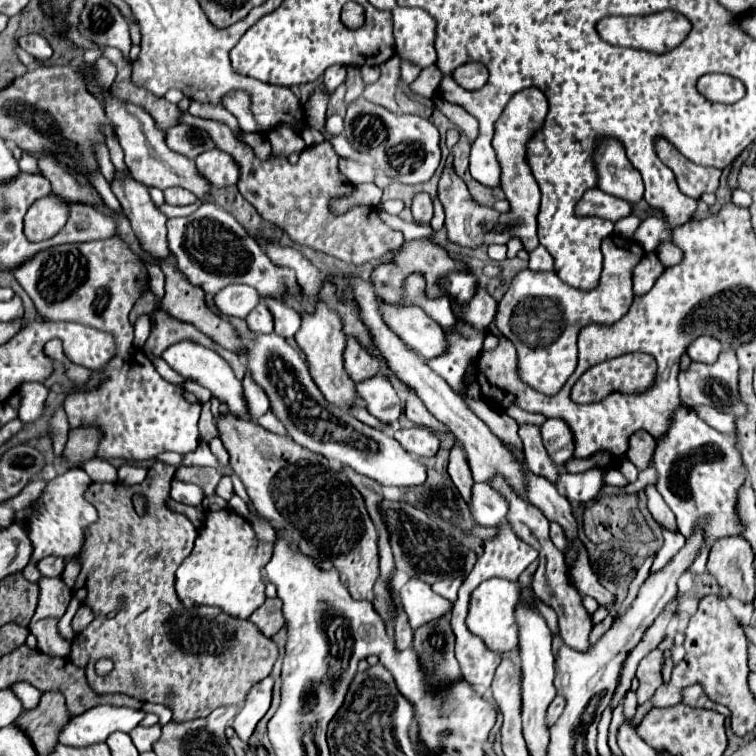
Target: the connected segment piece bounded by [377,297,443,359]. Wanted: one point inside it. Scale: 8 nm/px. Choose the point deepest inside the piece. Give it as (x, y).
(410, 324)

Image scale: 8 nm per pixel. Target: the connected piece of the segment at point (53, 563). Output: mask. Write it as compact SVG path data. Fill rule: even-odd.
M55 555L43 557L41 561L37 561L37 569L41 571L43 577L59 577L63 573L63 569L65 569L65 559L55 557Z

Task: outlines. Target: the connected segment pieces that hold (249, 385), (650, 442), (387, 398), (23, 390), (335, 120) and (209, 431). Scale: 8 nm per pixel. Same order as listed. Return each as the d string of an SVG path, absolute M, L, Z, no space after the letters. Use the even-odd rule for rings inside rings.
M249 373L243 379L243 395L245 395L245 403L247 403L247 415L251 421L257 421L261 415L265 415L269 411L267 395L263 393L263 389L259 389L259 385L255 385L251 381Z
M637 431L629 439L627 457L637 465L637 469L645 469L651 463L651 453L655 449L655 439L647 431Z
M371 377L357 385L357 393L365 401L367 411L385 425L395 425L401 415L401 399L393 385L383 377Z
M23 383L17 389L21 397L19 419L21 421L35 421L43 413L43 401L47 397L47 387L43 383Z
M337 114L332 115L331 117L327 118L324 132L336 135L340 134L344 130L344 121L341 116Z
M203 403L203 413L201 413L201 419L199 419L199 433L201 433L201 439L203 441L211 441L213 435L217 435L213 423L211 423L211 409L209 409L209 403Z

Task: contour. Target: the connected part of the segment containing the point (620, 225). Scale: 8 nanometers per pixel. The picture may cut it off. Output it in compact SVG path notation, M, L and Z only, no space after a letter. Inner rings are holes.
M635 215L623 217L623 219L619 219L619 221L615 223L615 233L617 233L619 237L631 239L631 237L633 237L633 233L635 233L635 229L639 227L639 223L641 223L641 219L639 219L639 217L635 217Z

